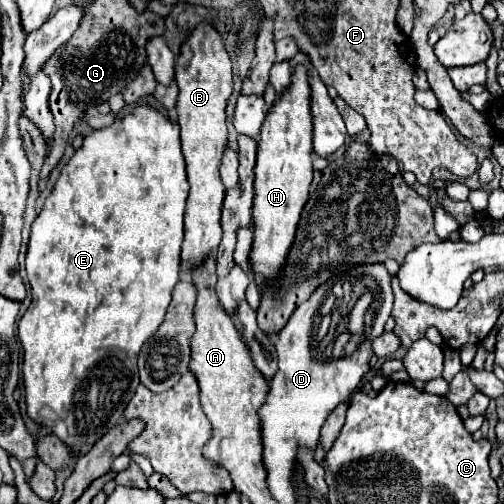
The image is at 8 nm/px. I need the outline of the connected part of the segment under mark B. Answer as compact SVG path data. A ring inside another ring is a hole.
M198 23L190 37L180 45L180 57L176 61L176 85L178 85L178 125L182 139L182 153L186 159L186 173L190 183L190 195L186 203L184 219L184 243L182 243L182 267L192 269L192 263L200 263L204 255L220 243L220 207L224 201L224 185L220 179L220 155L226 147L226 101L232 93L232 61L224 47L222 35L210 23Z

